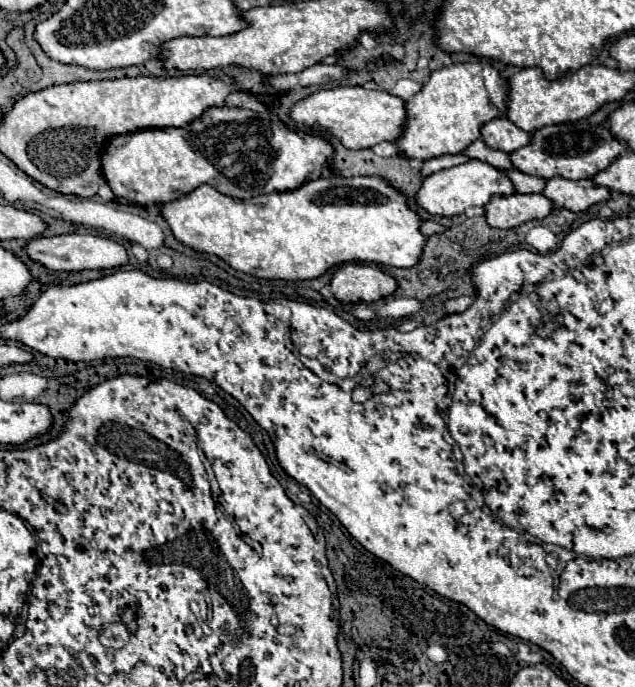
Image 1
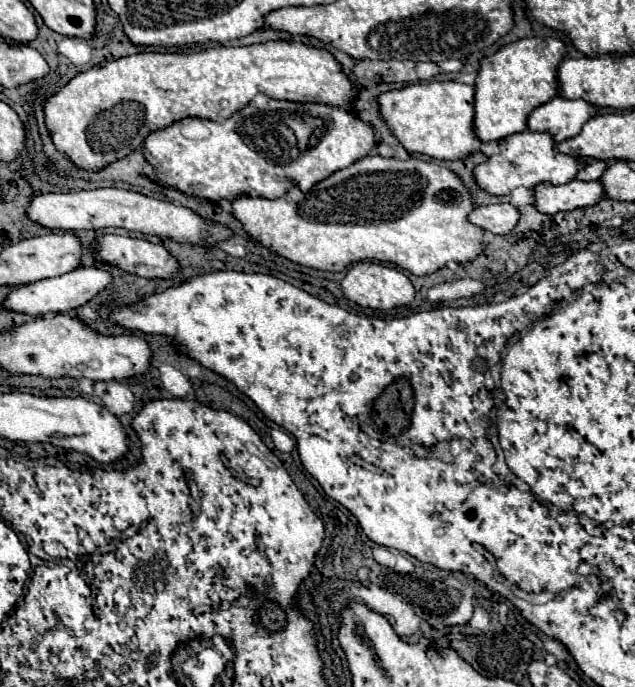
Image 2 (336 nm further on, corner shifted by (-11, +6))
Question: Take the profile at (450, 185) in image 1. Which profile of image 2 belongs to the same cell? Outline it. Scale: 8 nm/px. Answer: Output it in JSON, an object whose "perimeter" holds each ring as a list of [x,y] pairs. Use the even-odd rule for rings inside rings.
{"perimeter":[[[522,131],[500,141],[500,153],[492,155],[486,163],[478,165],[474,171],[476,183],[492,195],[508,195],[516,187],[536,187],[538,183],[568,183],[576,177],[586,163],[580,157],[564,155],[556,151],[556,141],[550,133],[532,133]]]}

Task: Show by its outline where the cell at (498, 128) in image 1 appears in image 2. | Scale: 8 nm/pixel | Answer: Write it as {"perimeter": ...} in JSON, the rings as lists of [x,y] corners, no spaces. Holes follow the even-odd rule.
{"perimeter":[[[556,95],[548,103],[536,107],[528,119],[530,131],[550,133],[556,143],[572,139],[582,125],[596,115],[596,107],[584,99],[566,99]]]}

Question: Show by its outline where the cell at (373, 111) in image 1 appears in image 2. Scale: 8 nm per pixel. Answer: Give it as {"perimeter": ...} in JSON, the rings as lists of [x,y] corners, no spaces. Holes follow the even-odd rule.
{"perimeter":[[[456,81],[414,83],[378,97],[380,113],[408,153],[424,153],[434,159],[452,161],[478,153],[482,141],[474,133],[474,85]]]}

